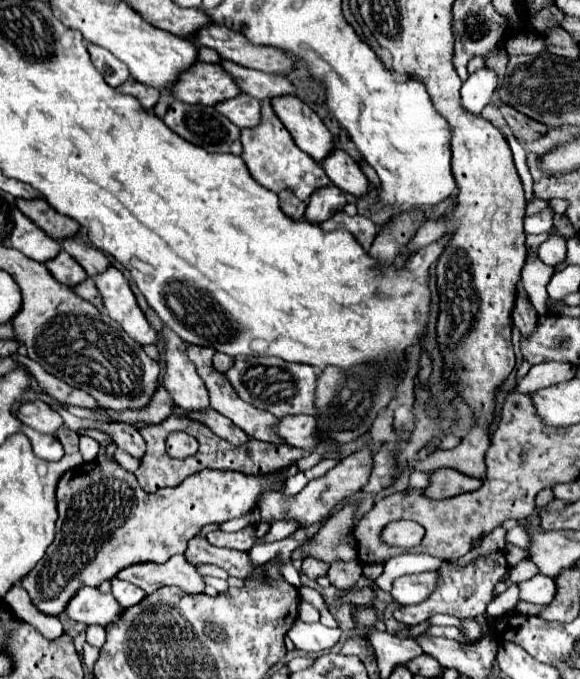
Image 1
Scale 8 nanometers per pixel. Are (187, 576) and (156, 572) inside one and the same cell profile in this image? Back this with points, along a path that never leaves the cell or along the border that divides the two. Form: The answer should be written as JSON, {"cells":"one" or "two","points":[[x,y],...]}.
{"cells":"one","points":[[172,574]]}

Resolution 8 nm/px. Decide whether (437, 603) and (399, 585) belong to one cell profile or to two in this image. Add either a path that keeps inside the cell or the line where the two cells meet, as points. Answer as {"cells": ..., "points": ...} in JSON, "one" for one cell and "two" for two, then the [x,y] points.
{"cells":"two","points":[[398,607],[417,605],[417,603],[422,603],[427,597],[430,597],[441,580],[441,574],[438,571]]}

